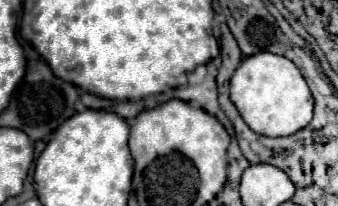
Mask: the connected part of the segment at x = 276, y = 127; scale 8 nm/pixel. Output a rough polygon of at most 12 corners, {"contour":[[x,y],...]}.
{"contour":[[244,57],[230,99],[248,127],[292,135],[314,99],[290,59]]}

